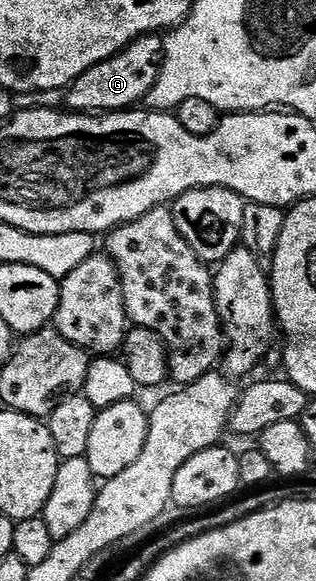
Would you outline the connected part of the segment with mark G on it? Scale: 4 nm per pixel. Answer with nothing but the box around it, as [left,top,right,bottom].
[65,33,165,113]

